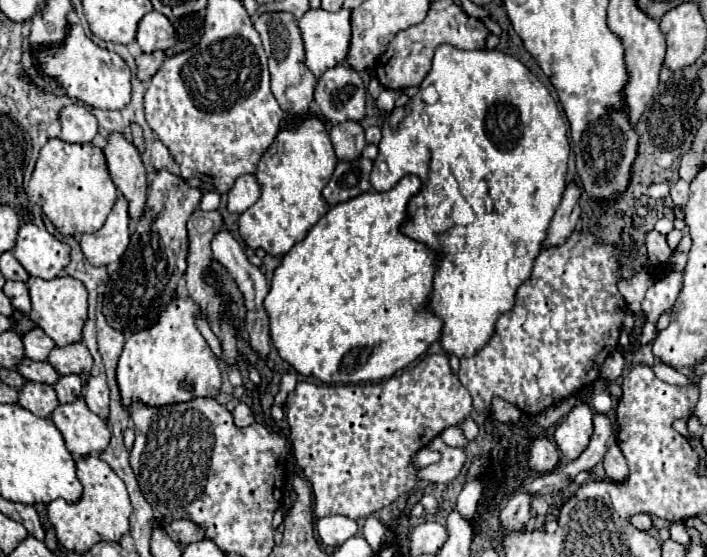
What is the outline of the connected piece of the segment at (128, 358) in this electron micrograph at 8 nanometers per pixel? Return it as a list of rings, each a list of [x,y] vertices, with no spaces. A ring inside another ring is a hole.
[[[172,299],[152,329],[134,333],[126,341],[116,367],[120,399],[126,409],[136,401],[148,407],[162,407],[218,395],[222,385],[218,359],[214,359],[214,353],[196,329],[196,315],[202,313],[192,299]]]

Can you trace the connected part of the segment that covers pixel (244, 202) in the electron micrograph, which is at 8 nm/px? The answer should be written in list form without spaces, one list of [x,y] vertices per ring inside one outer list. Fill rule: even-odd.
[[[254,175],[238,177],[228,193],[228,211],[244,213],[250,205],[260,199],[260,183]]]

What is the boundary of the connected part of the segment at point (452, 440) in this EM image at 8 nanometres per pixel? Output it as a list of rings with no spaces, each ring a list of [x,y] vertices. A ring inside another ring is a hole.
[[[456,425],[444,429],[444,431],[440,433],[440,437],[442,437],[442,441],[444,441],[446,445],[450,445],[450,447],[464,447],[464,445],[466,445],[466,439],[464,439],[460,427],[456,427]]]

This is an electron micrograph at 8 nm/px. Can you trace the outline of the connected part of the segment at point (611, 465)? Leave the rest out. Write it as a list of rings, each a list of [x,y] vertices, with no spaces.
[[[612,445],[604,455],[604,469],[610,481],[624,483],[628,479],[628,463],[618,445]]]

